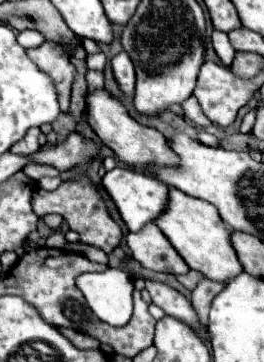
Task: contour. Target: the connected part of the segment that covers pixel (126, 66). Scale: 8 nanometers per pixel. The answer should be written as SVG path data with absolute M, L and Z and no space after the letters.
M120 52L118 56L112 58L112 72L114 72L114 78L122 90L124 96L132 96L134 94L134 66L128 58L126 52Z

